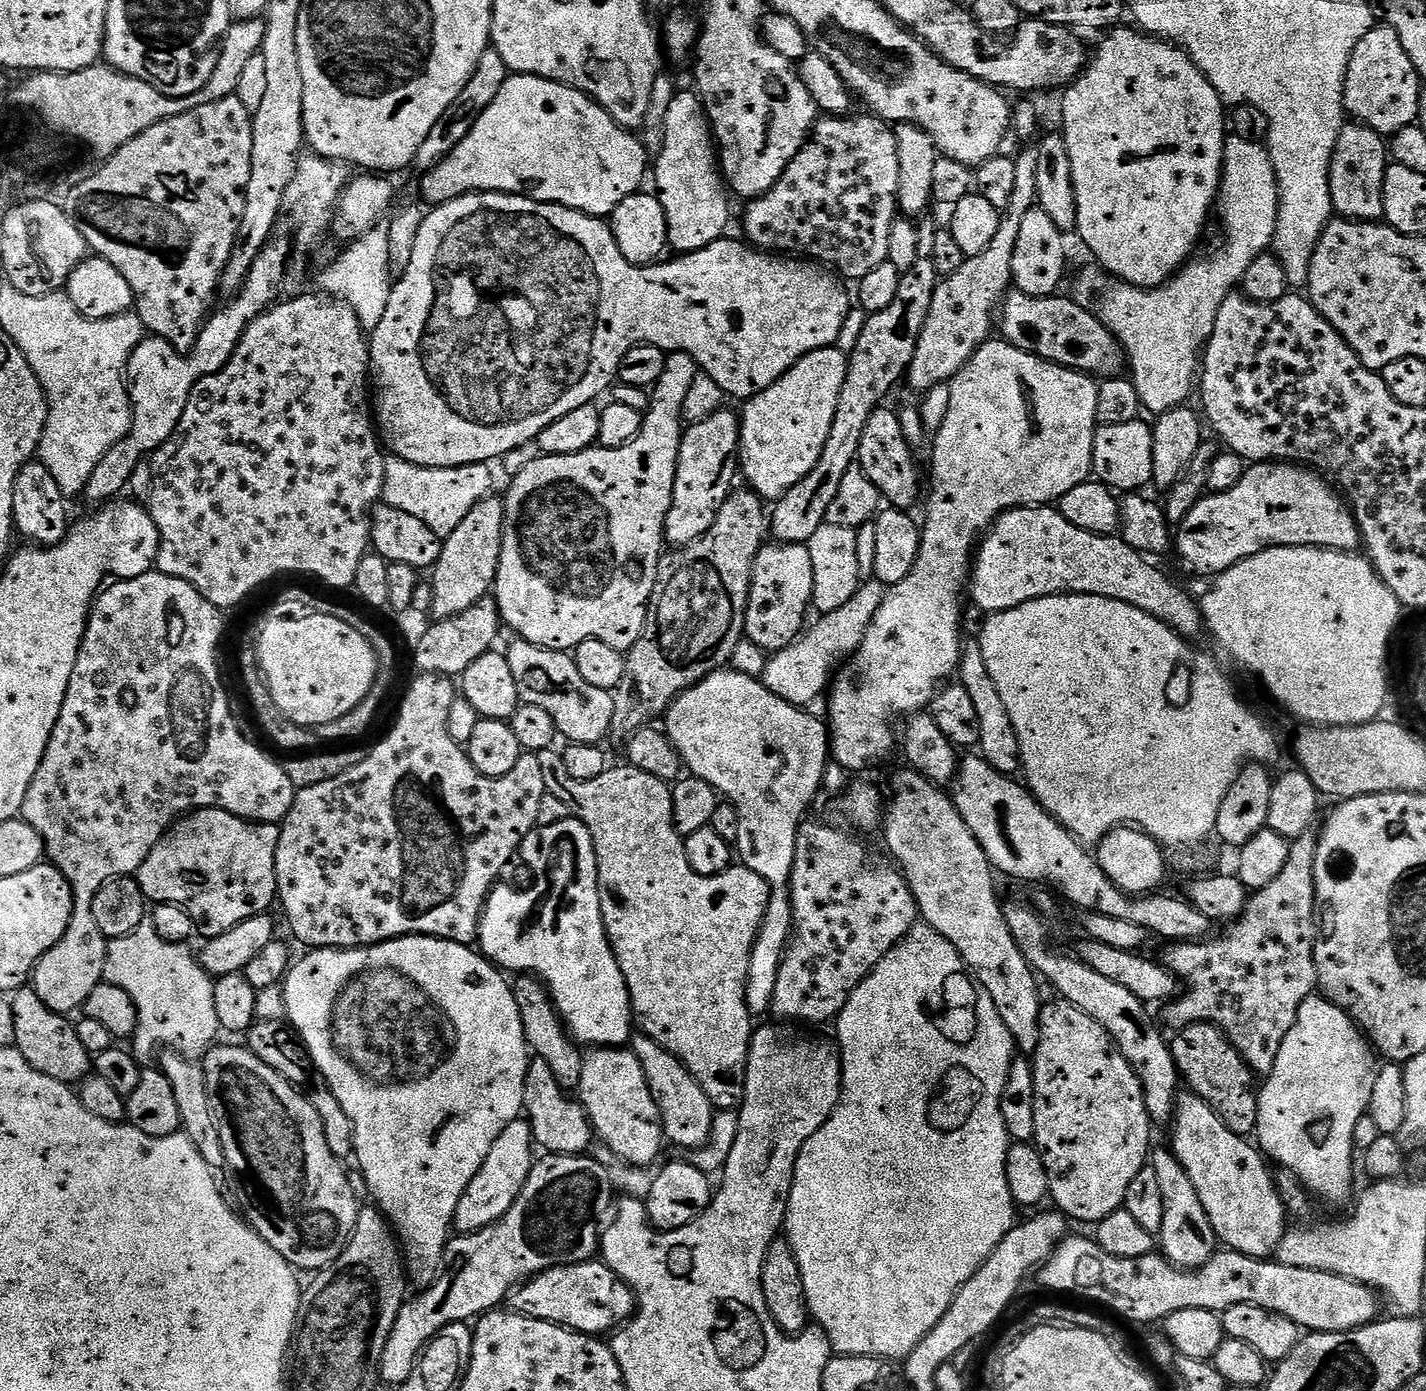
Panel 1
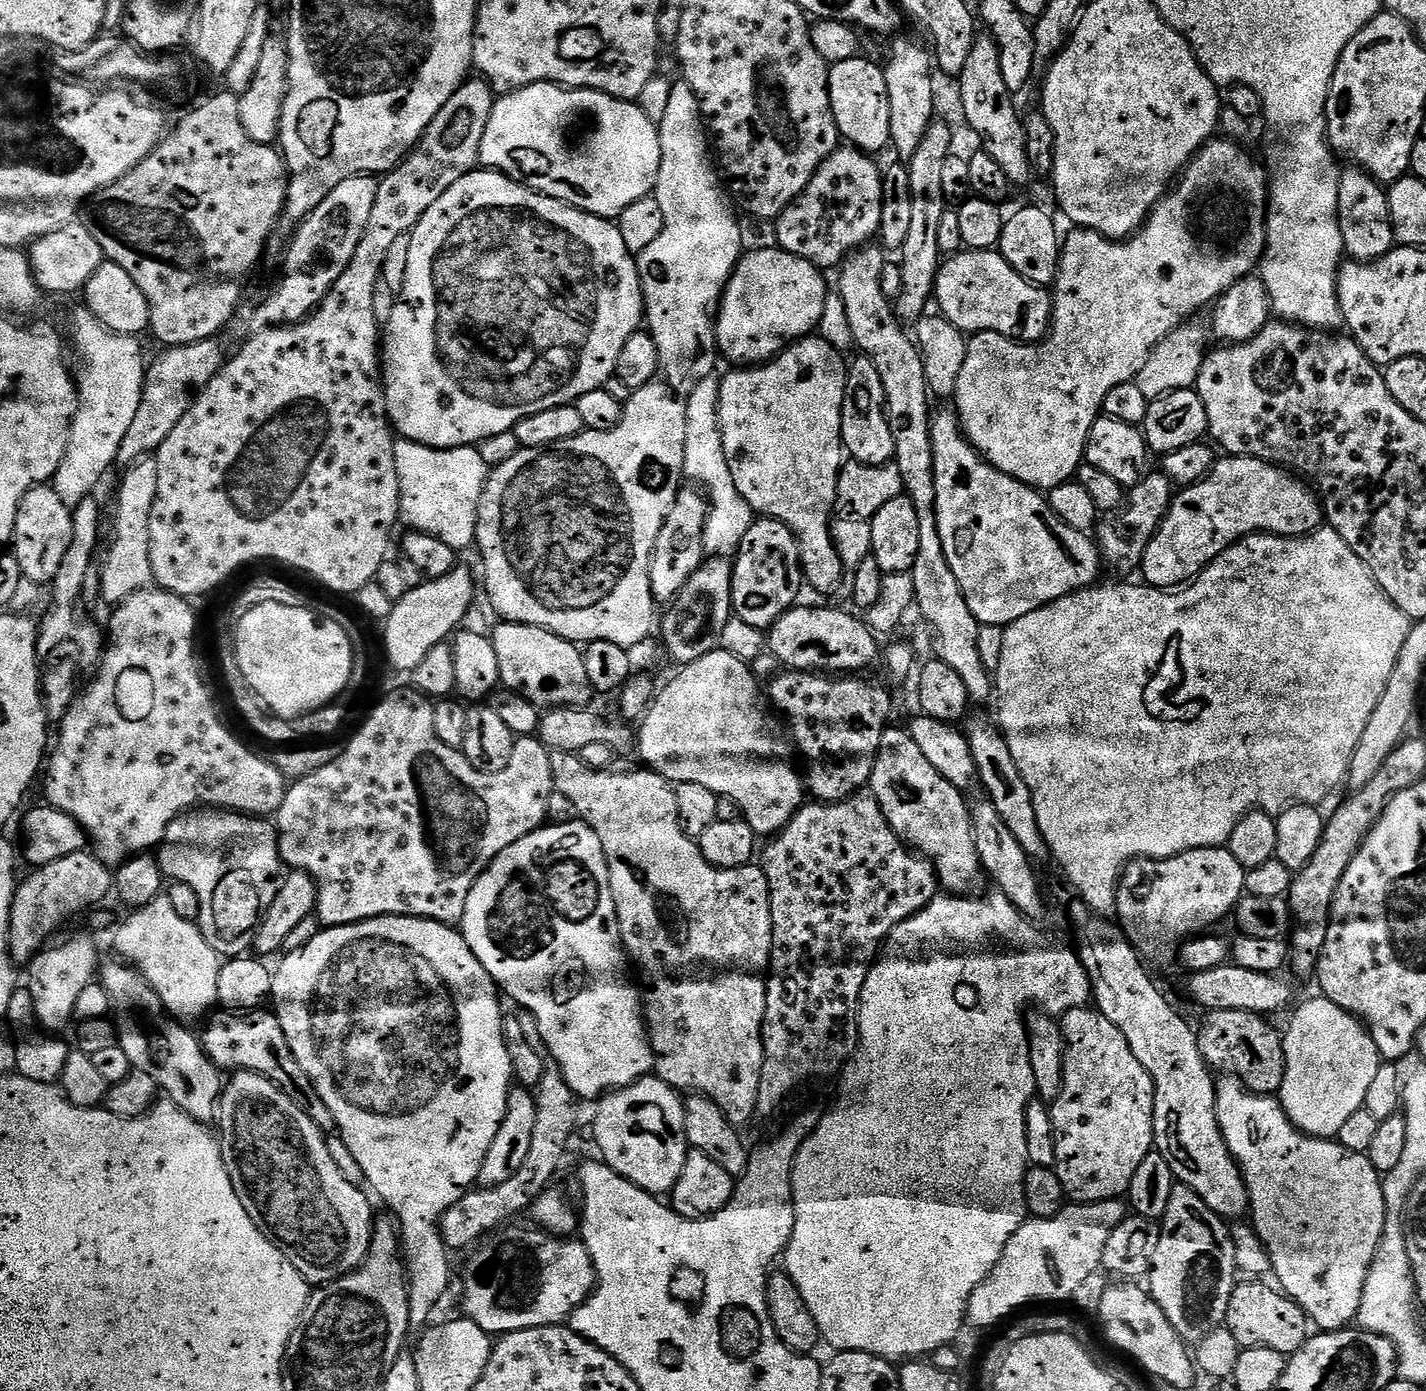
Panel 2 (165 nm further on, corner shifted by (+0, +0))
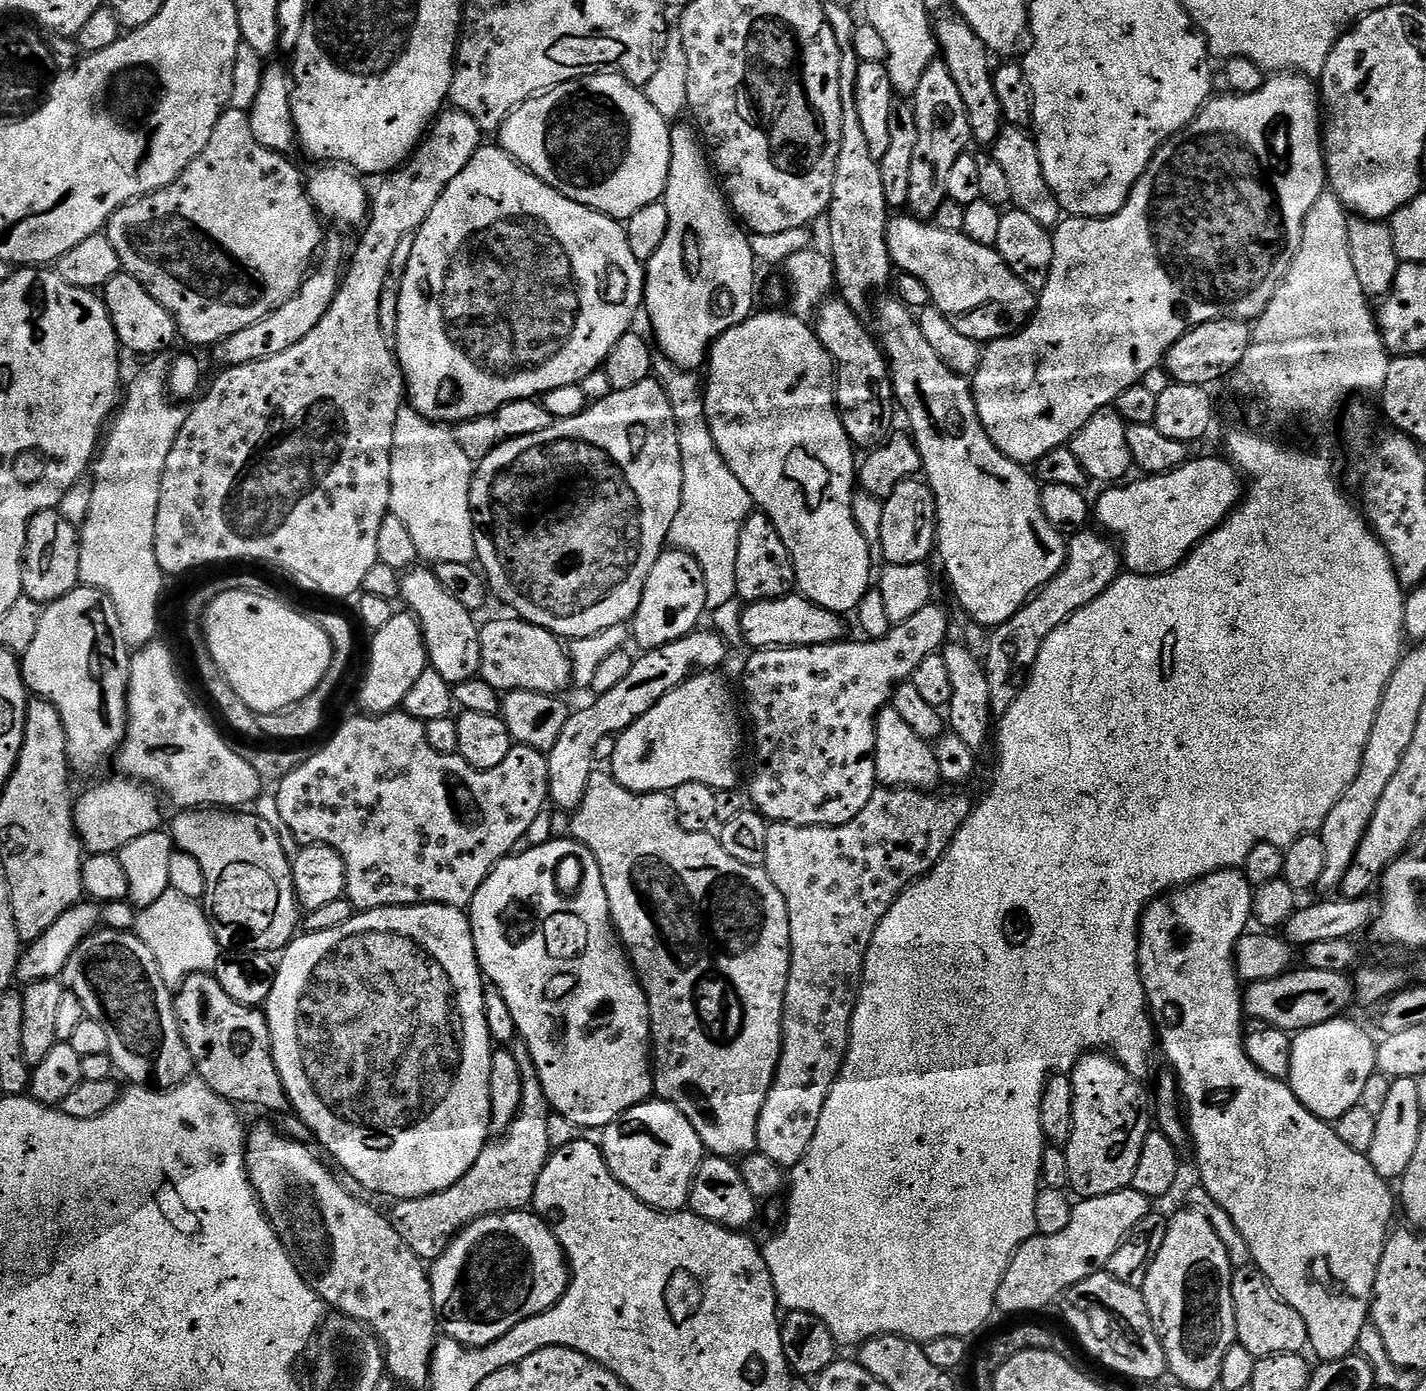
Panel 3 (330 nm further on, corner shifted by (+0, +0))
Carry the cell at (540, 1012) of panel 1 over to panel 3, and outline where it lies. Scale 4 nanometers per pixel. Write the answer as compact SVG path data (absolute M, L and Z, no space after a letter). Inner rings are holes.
M519 1038L513 1040L510 1051L514 1054L514 1062L518 1062L522 1070L522 1106L507 1133L489 1139L474 1166L470 1166L470 1170L466 1170L454 1186L432 1196L397 1200L391 1205L390 1219L394 1230L398 1230L398 1238L414 1250L419 1260L437 1260L452 1238L475 1220L481 1220L484 1216L501 1216L503 1212L518 1212L532 1204L538 1178L554 1151L552 1124L548 1121L550 1109L526 1042Z

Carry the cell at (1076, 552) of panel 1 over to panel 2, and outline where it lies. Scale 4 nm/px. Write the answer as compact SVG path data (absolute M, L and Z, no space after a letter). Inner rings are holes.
M951 407L933 415L930 442L934 446L934 494L942 550L946 550L946 562L950 562L954 578L958 578L958 586L962 586L970 614L974 614L980 625L1013 624L1018 618L1026 618L1026 614L1072 592L1093 587L1099 581L1096 579L1100 576L1102 561L1095 539L1087 532L1066 526L1037 489L1002 474L1002 470L989 464L965 440L960 418Z

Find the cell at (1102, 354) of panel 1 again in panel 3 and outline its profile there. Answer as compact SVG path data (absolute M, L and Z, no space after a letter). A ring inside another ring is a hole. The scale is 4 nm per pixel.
M896 214L889 219L886 234L888 253L903 275L918 278L930 290L931 307L945 316L958 334L977 342L1014 336L1032 319L1037 293L1006 266L995 248L987 248L965 236L916 219L911 214Z

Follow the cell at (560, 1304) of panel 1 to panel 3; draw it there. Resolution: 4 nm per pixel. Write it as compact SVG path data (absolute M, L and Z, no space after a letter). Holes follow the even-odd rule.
M532 1210L484 1216L454 1236L430 1268L439 1327L450 1340L481 1348L518 1322L550 1310L568 1288L568 1259L543 1218Z

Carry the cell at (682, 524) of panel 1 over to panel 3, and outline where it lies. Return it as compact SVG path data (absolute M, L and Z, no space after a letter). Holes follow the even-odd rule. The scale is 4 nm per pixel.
M679 550L661 552L658 562L646 578L642 602L630 621L630 636L640 650L661 648L697 631L699 622L706 615L706 582L702 566L690 555Z

